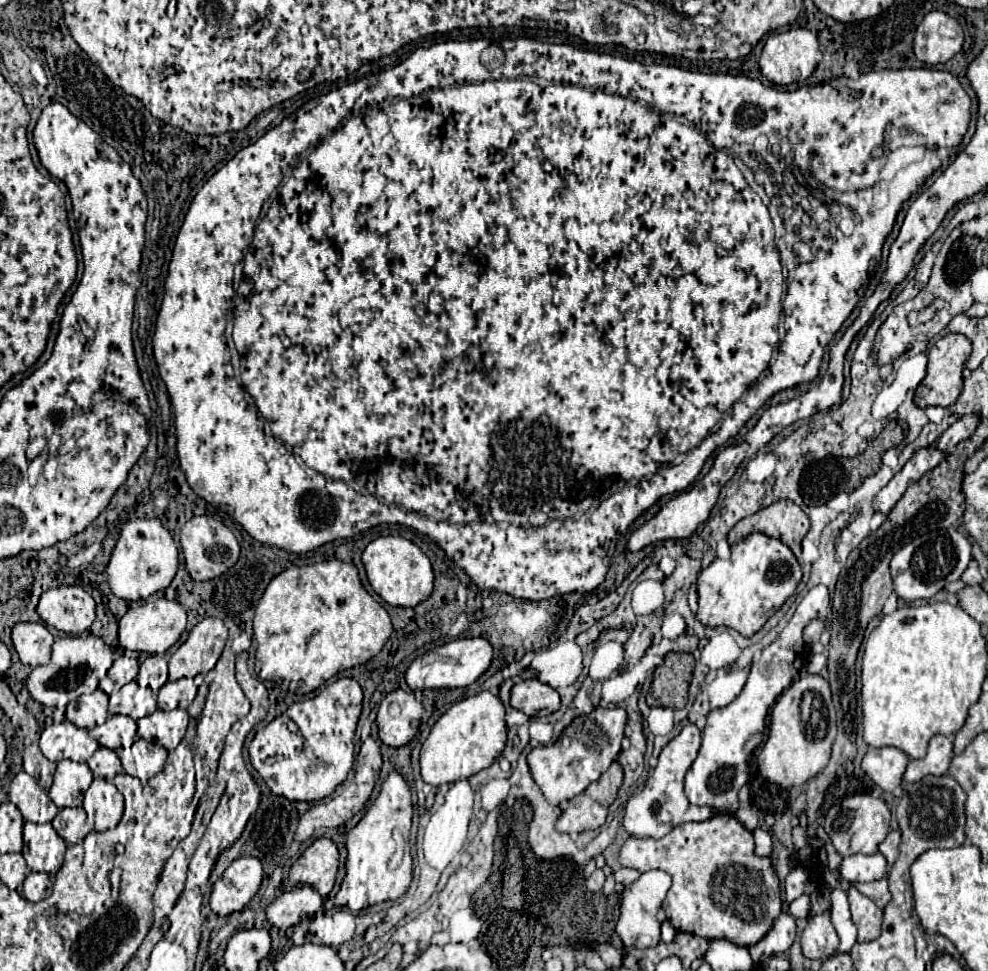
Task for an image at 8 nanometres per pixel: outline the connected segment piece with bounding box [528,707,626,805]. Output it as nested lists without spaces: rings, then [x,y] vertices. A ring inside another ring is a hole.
[[[596,707],[588,715],[576,717],[552,745],[540,745],[532,749],[528,755],[528,767],[536,785],[542,789],[544,797],[552,805],[560,805],[562,801],[568,801],[582,793],[590,783],[598,781],[598,777],[610,767],[610,763],[620,753],[624,725],[626,725],[624,709]]]

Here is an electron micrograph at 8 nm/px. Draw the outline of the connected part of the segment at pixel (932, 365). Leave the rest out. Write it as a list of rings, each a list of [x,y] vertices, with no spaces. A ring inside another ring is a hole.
[[[960,333],[944,335],[928,353],[928,371],[916,389],[914,403],[918,407],[930,407],[930,405],[950,407],[956,401],[956,397],[960,395],[962,369],[964,369],[964,361],[970,357],[970,353],[972,353],[972,341],[968,337],[964,337]]]

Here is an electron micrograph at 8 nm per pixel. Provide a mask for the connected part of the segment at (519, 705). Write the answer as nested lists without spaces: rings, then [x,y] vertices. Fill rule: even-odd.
[[[528,679],[512,687],[512,707],[528,717],[534,717],[542,709],[554,713],[560,707],[560,697],[550,685],[544,685],[538,679]]]

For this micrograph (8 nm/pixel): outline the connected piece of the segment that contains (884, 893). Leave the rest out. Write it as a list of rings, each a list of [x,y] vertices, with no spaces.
[[[876,879],[876,881],[868,881],[868,883],[852,883],[862,895],[870,897],[878,907],[886,907],[890,901],[890,891],[888,891],[888,879]]]

